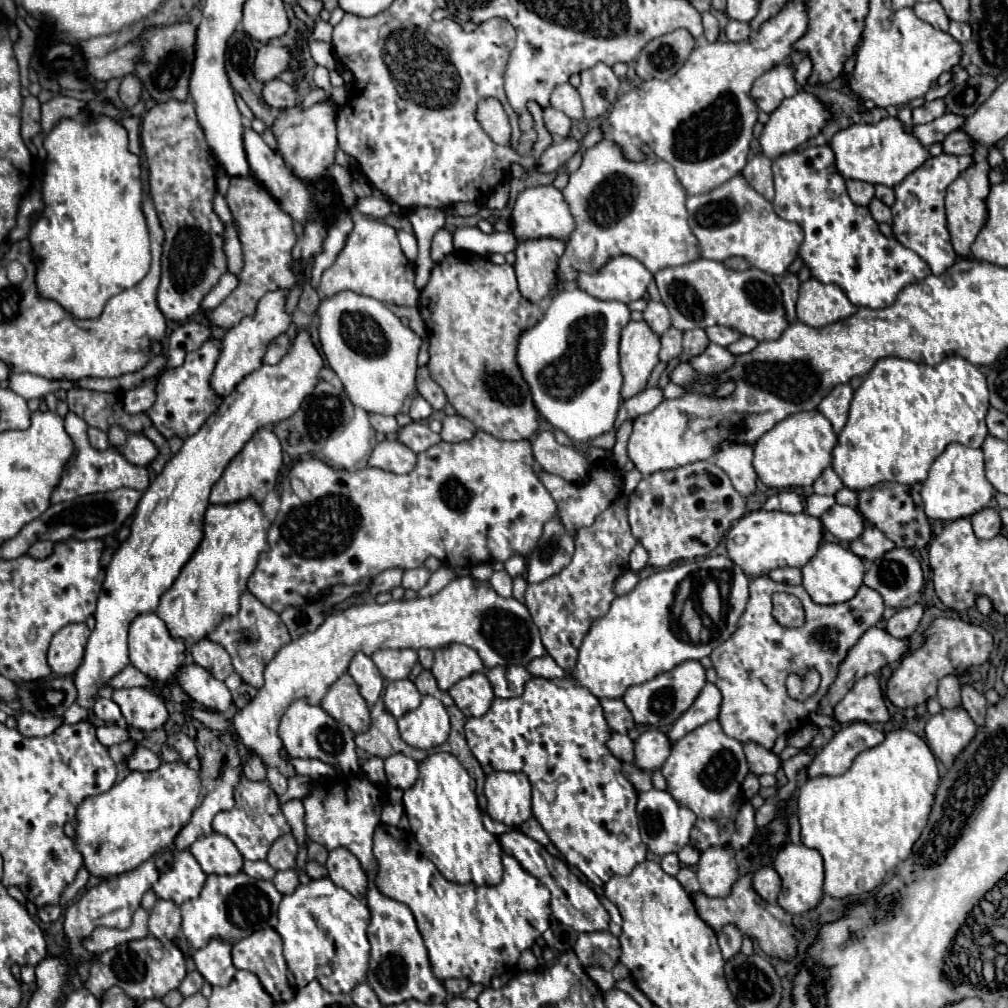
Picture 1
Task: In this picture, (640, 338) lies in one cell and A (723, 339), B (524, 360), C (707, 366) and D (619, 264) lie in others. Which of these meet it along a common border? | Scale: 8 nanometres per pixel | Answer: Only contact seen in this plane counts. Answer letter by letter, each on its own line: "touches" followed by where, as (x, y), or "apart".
A: apart
B: touches (618, 360)
C: apart
D: apart

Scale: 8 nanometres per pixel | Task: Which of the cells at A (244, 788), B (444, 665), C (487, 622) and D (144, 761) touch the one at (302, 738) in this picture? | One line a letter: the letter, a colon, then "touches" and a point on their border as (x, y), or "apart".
A: apart
B: apart
C: touches (285, 712)
D: apart

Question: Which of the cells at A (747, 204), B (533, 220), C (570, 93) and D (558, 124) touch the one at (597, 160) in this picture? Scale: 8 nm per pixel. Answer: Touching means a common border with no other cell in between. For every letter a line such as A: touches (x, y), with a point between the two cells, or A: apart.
A: touches (691, 227)
B: touches (571, 214)
C: apart
D: apart

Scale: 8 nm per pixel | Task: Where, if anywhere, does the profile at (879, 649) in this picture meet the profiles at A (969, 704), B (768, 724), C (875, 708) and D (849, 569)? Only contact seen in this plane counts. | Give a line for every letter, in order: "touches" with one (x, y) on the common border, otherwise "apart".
A: apart
B: touches (841, 662)
C: touches (851, 688)
D: apart

